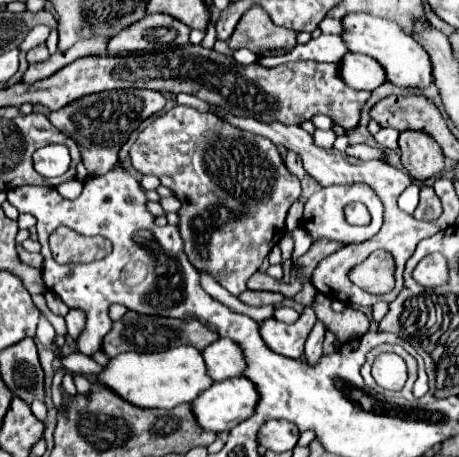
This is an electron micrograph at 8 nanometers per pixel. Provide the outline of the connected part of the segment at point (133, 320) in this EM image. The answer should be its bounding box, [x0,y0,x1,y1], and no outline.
[102,312,218,358]

